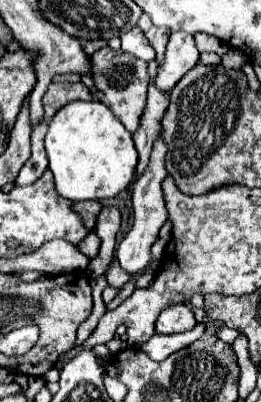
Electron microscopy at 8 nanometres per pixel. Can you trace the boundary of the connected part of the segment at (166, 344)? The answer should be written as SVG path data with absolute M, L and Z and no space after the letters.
M197 323L191 331L181 333L181 335L153 335L149 341L145 341L141 345L141 351L145 351L151 359L155 361L163 361L167 359L171 353L189 347L193 341L197 341L201 335L205 333L205 325Z

